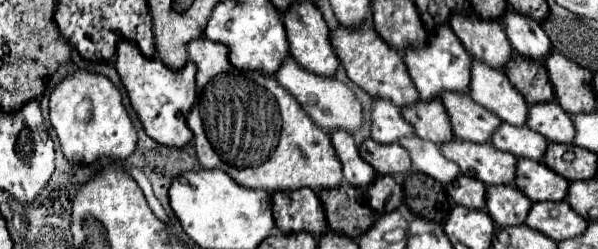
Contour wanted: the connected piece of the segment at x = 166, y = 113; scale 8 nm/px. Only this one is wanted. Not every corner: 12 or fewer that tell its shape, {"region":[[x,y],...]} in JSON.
{"region":[[122,42],[116,70],[146,134],[192,140],[196,66],[168,70]]}

